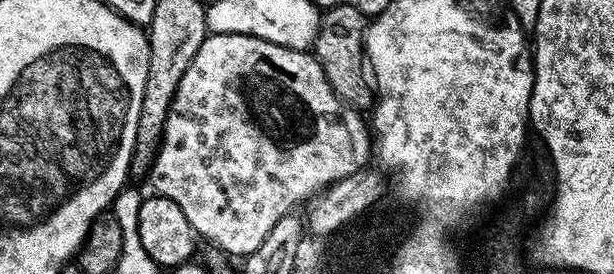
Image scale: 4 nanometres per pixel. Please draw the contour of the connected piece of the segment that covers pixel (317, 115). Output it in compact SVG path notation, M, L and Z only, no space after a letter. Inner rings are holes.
M213 32L178 82L160 148L146 173L153 193L176 203L201 241L229 257L249 256L283 216L334 180L353 176L374 152L369 125L357 109L337 98L311 51L299 52L246 33Z

